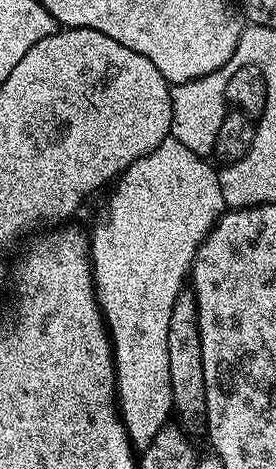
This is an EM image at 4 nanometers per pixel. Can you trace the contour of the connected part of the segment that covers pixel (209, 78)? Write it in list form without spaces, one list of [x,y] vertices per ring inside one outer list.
[[[236,45],[236,53],[226,62],[225,67],[219,71],[208,73],[202,79],[193,79],[187,83],[175,83],[171,86],[170,96],[172,97],[172,125],[170,126],[170,135],[180,145],[192,149],[192,153],[203,157],[214,155],[214,146],[216,137],[220,133],[220,121],[228,110],[228,100],[226,97],[226,86],[228,77],[236,73],[236,69],[244,69],[251,66],[250,55],[242,51],[241,45]]]

